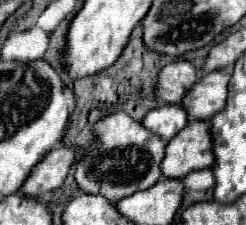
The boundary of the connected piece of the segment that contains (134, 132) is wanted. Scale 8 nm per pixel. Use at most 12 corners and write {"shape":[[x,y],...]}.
{"shape":[[114,112],[78,156],[82,192],[110,202],[162,178],[166,142]]}

